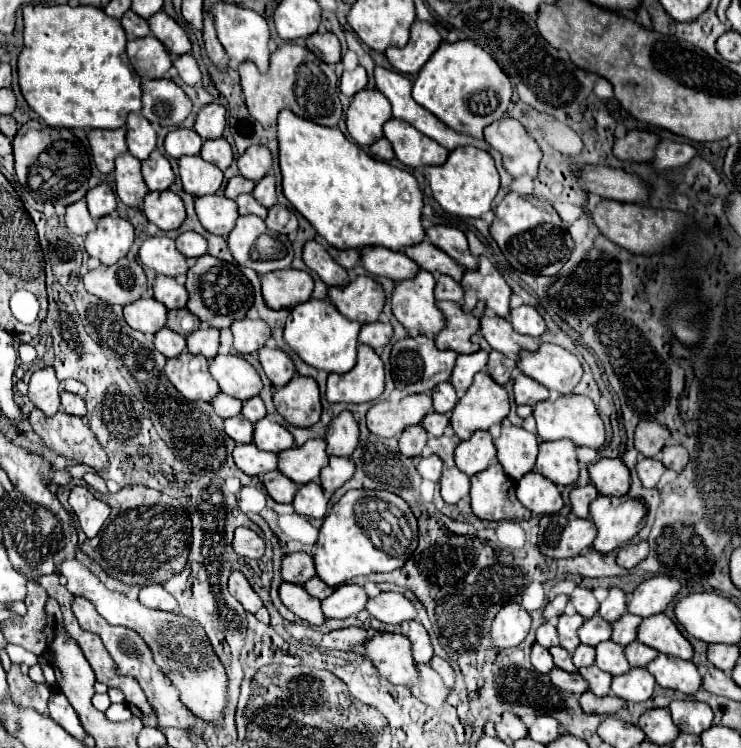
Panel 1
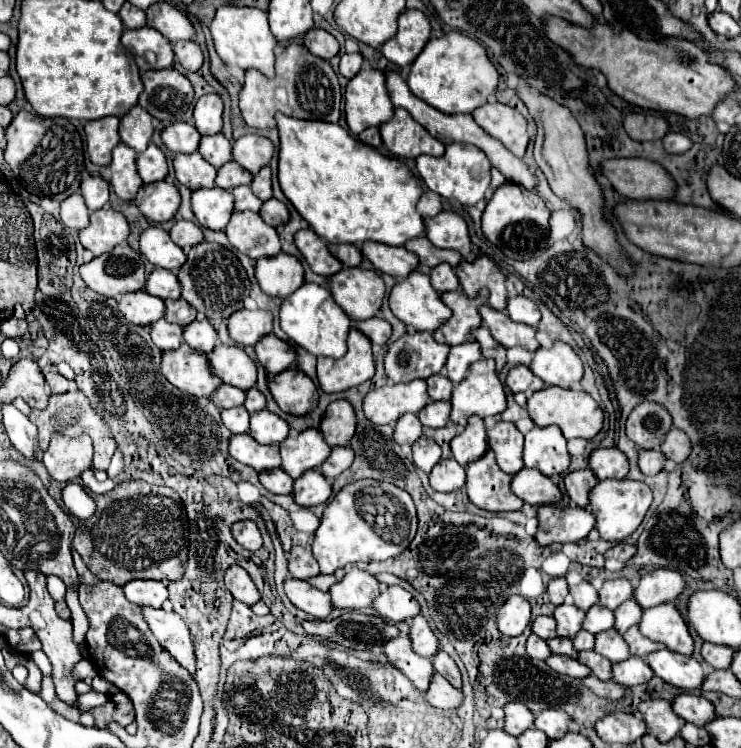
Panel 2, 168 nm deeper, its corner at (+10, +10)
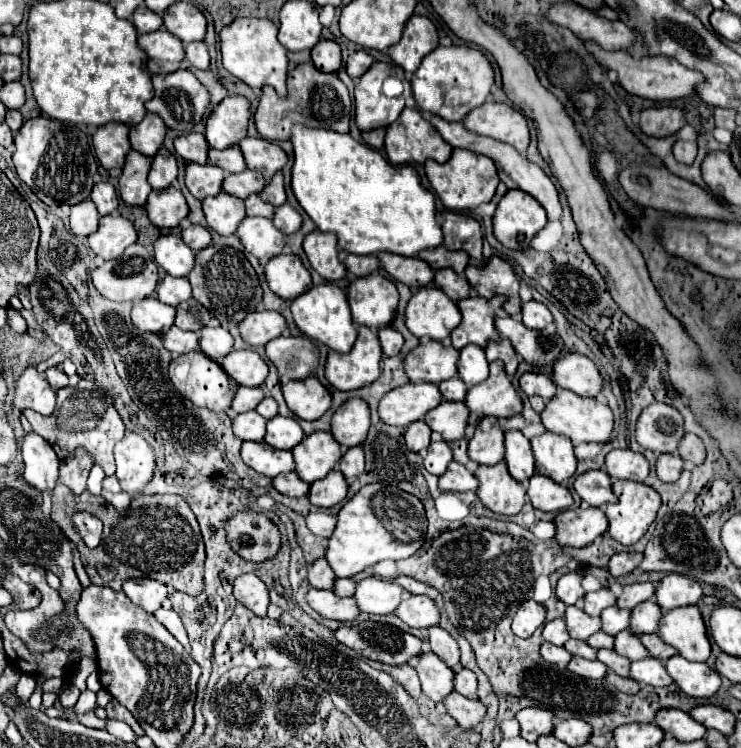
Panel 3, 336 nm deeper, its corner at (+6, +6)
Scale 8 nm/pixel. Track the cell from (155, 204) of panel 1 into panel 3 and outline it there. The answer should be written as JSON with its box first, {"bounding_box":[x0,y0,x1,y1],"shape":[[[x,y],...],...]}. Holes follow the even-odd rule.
{"bounding_box":[146,187,188,229],"shape":[[[168,187],[164,191],[150,193],[146,211],[158,229],[172,229],[178,227],[178,223],[188,215],[188,205],[178,189]]]}

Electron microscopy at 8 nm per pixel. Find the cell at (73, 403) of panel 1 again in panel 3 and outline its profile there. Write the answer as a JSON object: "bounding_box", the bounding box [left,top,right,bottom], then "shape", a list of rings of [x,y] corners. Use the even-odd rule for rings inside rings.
{"bounding_box":[46,367,68,391],"shape":[[[50,367],[50,369],[46,369],[46,379],[48,379],[48,383],[50,383],[50,387],[56,391],[56,389],[60,389],[60,387],[66,387],[68,385],[68,377],[66,377],[66,373],[62,371],[62,369],[58,369],[58,367]]]}

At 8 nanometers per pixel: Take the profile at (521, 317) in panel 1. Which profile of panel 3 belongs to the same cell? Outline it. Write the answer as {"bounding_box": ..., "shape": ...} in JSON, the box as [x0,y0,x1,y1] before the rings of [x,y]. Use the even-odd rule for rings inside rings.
{"bounding_box":[522,301,554,329],"shape":[[[528,301],[522,305],[522,321],[530,329],[544,329],[554,321],[550,309],[544,303],[538,301]]]}

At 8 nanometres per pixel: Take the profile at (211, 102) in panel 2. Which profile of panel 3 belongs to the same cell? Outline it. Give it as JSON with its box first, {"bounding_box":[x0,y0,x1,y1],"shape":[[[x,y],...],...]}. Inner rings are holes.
{"bounding_box":[206,95,252,149],"shape":[[[230,95],[214,107],[206,121],[206,139],[214,149],[226,149],[246,137],[252,117],[250,101],[242,95]]]}

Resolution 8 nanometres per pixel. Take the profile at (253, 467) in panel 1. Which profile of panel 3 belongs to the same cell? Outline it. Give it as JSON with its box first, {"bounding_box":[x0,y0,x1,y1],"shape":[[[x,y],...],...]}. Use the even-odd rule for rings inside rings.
{"bounding_box":[242,441,294,479],"shape":[[[244,441],[242,459],[248,467],[252,467],[254,471],[258,471],[270,479],[280,473],[294,471],[292,451],[278,451],[270,445],[258,443],[258,441]]]}

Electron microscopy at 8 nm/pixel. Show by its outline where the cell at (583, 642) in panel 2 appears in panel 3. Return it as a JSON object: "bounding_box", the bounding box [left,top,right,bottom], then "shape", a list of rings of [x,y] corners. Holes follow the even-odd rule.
{"bounding_box":[588,631,614,649],"shape":[[[598,631],[598,633],[594,633],[590,639],[588,639],[588,645],[592,645],[592,647],[596,647],[596,649],[612,649],[614,647],[614,637],[612,635],[608,635],[608,633],[604,633],[604,631]]]}

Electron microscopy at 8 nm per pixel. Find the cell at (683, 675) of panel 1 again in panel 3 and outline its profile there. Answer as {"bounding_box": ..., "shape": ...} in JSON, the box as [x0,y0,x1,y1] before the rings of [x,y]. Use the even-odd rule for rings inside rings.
{"bounding_box":[666,655,722,697],"shape":[[[674,655],[666,661],[666,669],[674,683],[690,697],[712,697],[722,681],[720,675],[706,663],[686,661],[682,655]]]}

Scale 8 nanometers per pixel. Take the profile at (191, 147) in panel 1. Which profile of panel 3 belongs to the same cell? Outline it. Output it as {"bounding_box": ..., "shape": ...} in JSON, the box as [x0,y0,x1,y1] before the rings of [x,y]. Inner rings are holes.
{"bounding_box":[174,133,208,163],"shape":[[[188,133],[180,135],[174,139],[176,153],[184,161],[194,161],[194,163],[206,163],[208,161],[208,141],[202,133]]]}

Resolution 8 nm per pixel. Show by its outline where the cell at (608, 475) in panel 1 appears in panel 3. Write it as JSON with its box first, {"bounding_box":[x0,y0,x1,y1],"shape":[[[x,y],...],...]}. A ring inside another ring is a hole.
{"bounding_box":[606,449,650,483],"shape":[[[614,449],[606,455],[606,471],[612,479],[630,479],[642,483],[650,473],[650,463],[642,453]]]}

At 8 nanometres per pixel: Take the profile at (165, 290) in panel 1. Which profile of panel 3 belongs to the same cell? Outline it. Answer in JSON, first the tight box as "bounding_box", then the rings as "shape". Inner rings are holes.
{"bounding_box":[156,275,192,307],"shape":[[[166,275],[166,277],[158,283],[156,295],[158,295],[158,299],[164,301],[166,305],[176,307],[178,303],[182,303],[182,301],[186,301],[186,299],[192,297],[192,287],[190,287],[190,281],[188,281],[186,277]]]}

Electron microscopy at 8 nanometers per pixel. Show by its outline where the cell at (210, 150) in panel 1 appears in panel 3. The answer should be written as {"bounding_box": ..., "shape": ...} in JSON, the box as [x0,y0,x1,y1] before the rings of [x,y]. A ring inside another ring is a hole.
{"bounding_box":[208,145,246,173],"shape":[[[232,145],[232,147],[222,149],[222,151],[210,149],[208,161],[210,161],[212,165],[222,167],[222,169],[228,171],[228,173],[240,173],[240,171],[246,169],[246,161],[244,161],[244,155],[242,155],[242,151],[240,151],[238,145]]]}

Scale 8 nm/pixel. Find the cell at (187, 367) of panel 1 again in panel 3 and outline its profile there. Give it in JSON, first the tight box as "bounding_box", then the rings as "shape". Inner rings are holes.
{"bounding_box":[170,351,238,413],"shape":[[[192,351],[186,355],[178,355],[170,363],[170,381],[180,391],[182,397],[192,401],[196,407],[206,407],[214,413],[226,413],[230,409],[230,401],[238,389],[238,383],[226,375],[226,371],[206,357],[202,351]]]}

